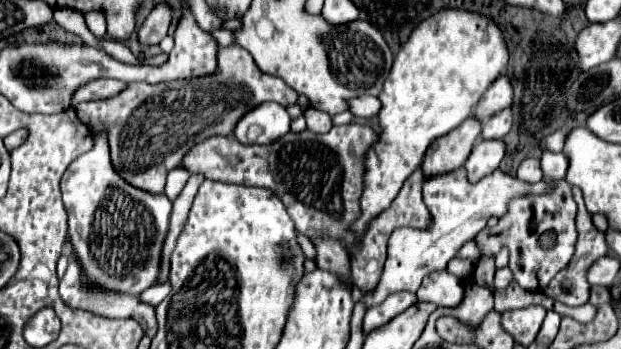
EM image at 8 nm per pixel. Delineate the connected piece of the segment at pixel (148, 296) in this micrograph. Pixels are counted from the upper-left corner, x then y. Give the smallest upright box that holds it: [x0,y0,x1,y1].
[139,282,171,306]

